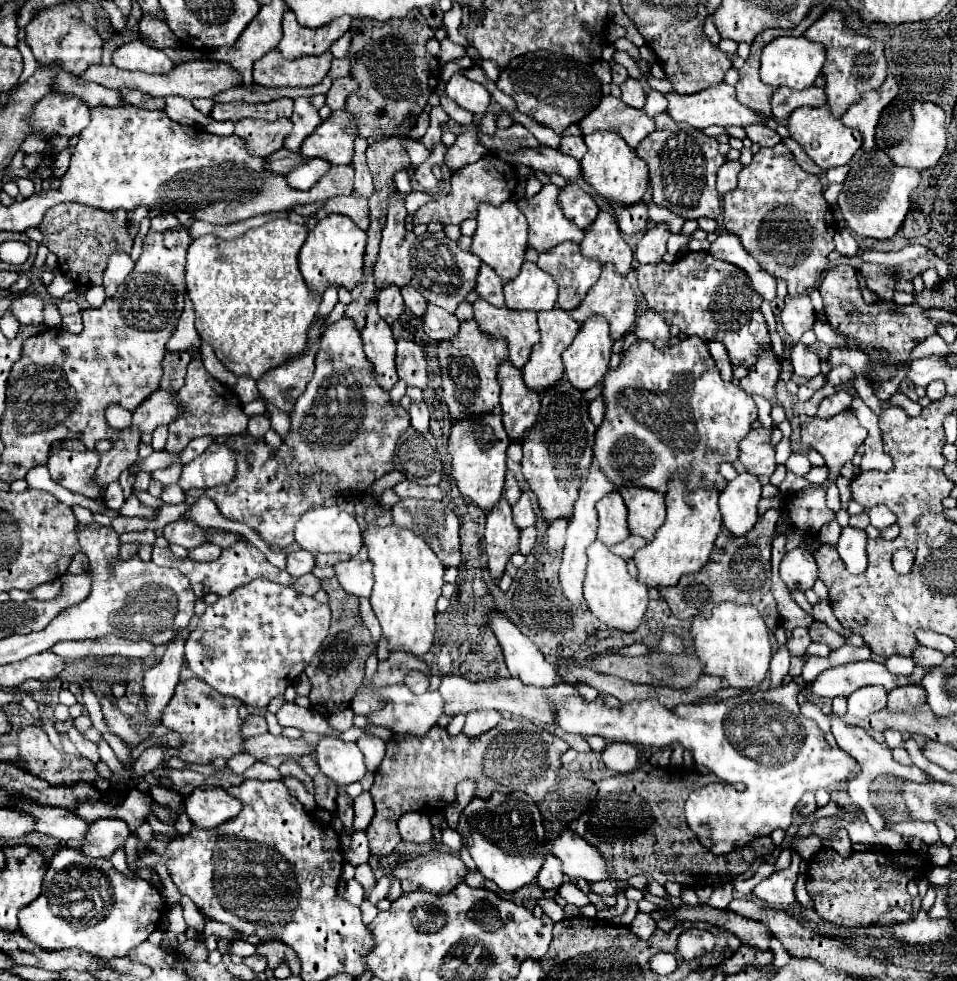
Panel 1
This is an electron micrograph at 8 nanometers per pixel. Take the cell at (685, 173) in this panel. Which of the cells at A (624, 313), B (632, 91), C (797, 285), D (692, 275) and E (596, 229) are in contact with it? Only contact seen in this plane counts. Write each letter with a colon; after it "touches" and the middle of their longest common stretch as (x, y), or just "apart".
A: apart
B: apart
C: touches (720, 205)
D: apart
E: apart

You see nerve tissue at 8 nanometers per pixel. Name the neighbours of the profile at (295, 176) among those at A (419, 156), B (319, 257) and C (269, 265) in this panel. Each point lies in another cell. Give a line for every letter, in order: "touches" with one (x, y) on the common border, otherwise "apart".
A: apart
B: apart
C: apart

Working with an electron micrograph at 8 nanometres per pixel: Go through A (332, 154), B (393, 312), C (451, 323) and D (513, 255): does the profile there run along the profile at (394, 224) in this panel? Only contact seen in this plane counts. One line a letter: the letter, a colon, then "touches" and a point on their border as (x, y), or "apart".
A: apart
B: touches (389, 285)
C: touches (441, 307)
D: touches (476, 256)

